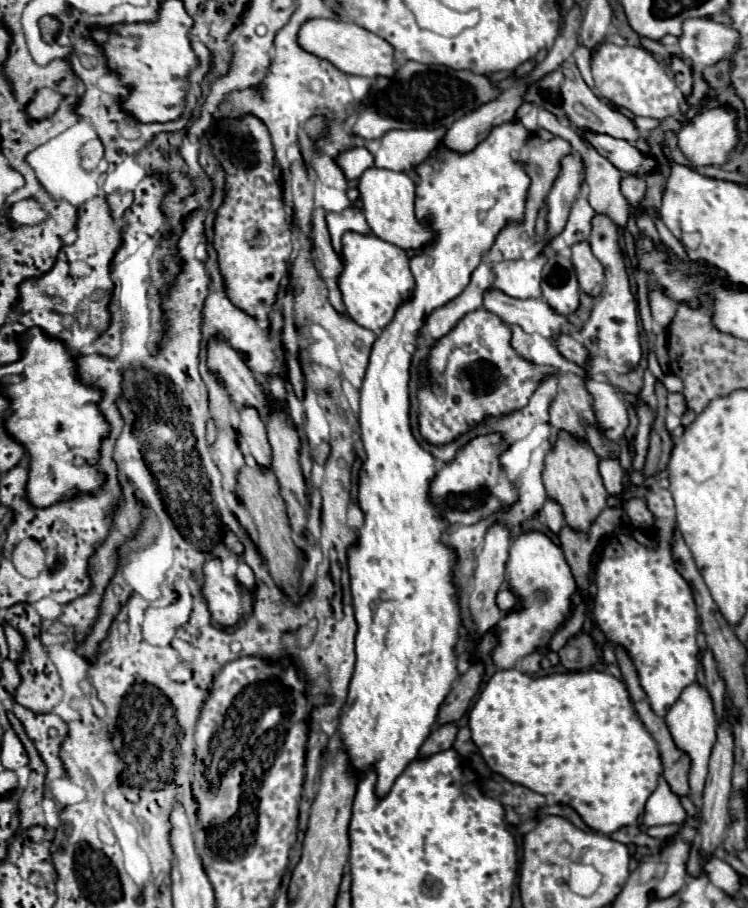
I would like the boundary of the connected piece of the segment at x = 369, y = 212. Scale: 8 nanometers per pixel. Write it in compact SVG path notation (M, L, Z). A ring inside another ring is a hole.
M372 166L358 178L358 190L364 204L366 222L378 238L404 250L420 250L432 240L432 232L414 216L414 182L408 174Z

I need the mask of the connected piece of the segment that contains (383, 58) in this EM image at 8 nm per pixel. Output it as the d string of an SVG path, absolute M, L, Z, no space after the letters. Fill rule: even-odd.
M338 18L306 20L298 30L298 44L302 50L332 62L338 70L346 74L376 78L376 76L392 76L392 72L396 72L394 48L384 38L368 32L366 28L354 22L344 22Z

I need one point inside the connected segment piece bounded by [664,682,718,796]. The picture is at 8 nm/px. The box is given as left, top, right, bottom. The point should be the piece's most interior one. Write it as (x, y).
(691, 721)

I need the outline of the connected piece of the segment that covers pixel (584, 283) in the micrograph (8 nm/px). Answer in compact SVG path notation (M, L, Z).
M586 240L572 246L572 264L580 288L590 296L600 296L604 288L604 266L592 254L592 248Z

